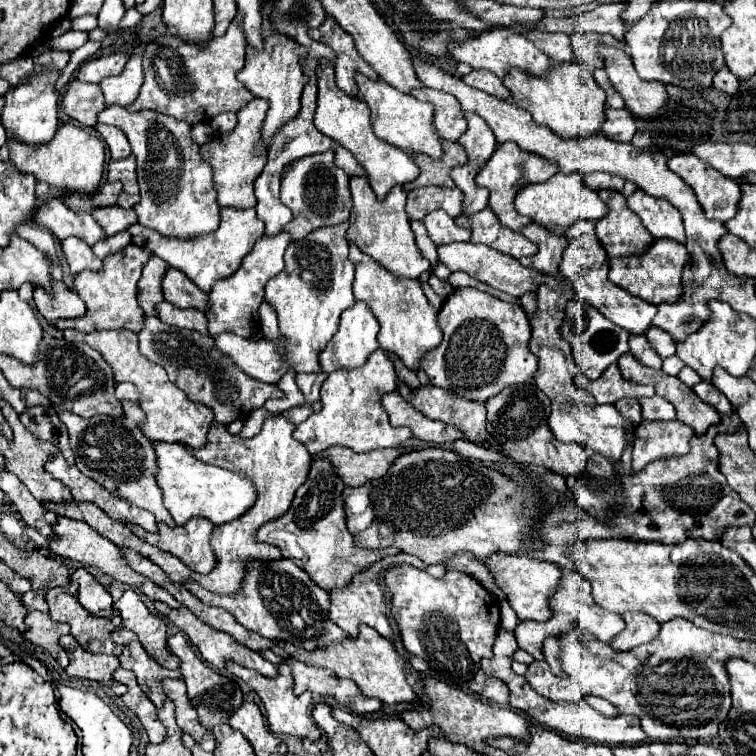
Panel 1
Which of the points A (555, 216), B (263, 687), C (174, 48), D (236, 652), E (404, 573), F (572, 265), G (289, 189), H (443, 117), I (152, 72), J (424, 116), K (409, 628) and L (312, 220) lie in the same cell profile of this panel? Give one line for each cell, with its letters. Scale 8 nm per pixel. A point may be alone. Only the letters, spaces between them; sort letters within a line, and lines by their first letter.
A
B
C I
D
E K
F
G L
H
J

